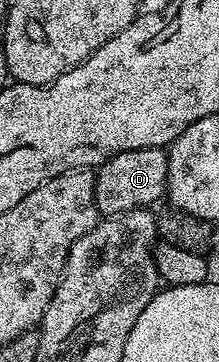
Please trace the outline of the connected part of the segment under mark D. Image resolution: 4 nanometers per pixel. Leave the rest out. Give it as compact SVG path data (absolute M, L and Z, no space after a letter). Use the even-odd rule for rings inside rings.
M154 146L153 148L137 148L129 152L121 152L113 156L104 166L95 170L95 207L100 215L110 216L124 214L130 210L154 207L154 202L167 193L167 150Z

